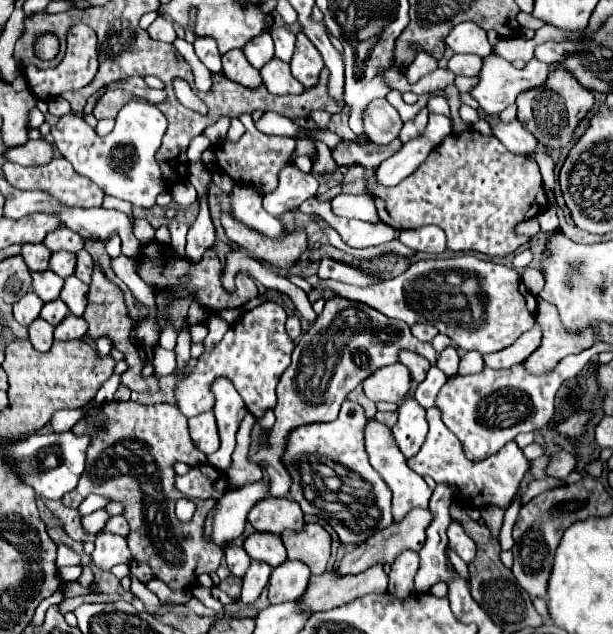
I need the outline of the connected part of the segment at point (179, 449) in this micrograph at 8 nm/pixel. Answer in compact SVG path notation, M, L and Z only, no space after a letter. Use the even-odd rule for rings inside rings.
M110 401L102 405L102 413L108 417L108 429L90 431L92 445L88 447L86 469L78 487L68 493L62 503L76 509L90 493L122 501L126 505L124 517L130 523L128 547L132 557L148 563L158 579L162 579L170 589L192 587L200 573L216 571L224 555L222 547L210 543L210 539L202 535L206 515L212 511L216 501L194 499L194 519L180 521L174 507L182 495L174 487L176 473L172 465L176 461L200 465L206 463L206 455L194 447L188 435L188 421L176 405L162 403L146 407L134 401Z

